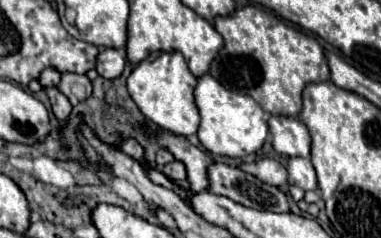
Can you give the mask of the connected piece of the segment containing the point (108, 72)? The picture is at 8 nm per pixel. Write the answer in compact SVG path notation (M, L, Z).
M102 49L98 55L96 71L104 79L116 79L122 75L126 63L126 53L122 49Z

